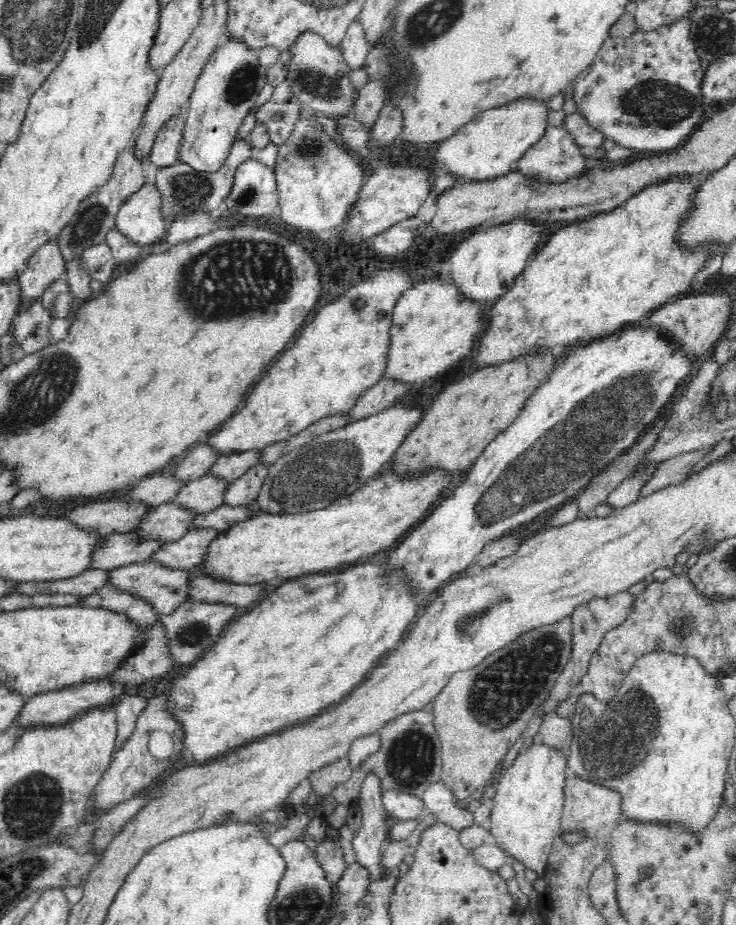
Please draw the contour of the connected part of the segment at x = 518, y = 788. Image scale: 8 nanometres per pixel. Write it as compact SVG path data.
M540 743L529 744L528 750L525 753L519 753L515 759L512 766L506 768L499 779L494 797L489 803L490 812L485 822L489 829L488 840L504 851L509 863L511 860L516 860L526 870L534 870L541 875L549 862L554 839L561 833L564 780L566 778L564 771L567 767L567 757L563 752L550 749Z

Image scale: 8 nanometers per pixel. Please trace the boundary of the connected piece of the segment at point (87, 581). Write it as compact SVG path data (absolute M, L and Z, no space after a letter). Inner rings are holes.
M93 568L69 579L53 581L52 590L58 593L73 594L81 599L100 590L108 582L111 582L110 568Z

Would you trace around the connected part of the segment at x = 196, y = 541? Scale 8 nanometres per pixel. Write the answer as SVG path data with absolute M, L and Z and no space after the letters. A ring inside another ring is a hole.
M211 526L192 528L181 540L170 542L158 550L152 557L170 568L192 568L203 564L210 554L210 546L220 538L226 530L218 530Z

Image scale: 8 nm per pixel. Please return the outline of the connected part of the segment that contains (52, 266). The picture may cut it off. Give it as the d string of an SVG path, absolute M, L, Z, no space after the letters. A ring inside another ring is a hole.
M47 242L36 251L28 261L26 270L19 274L17 312L28 308L33 302L40 300L42 293L50 284L64 275L62 255L56 249L56 242Z

